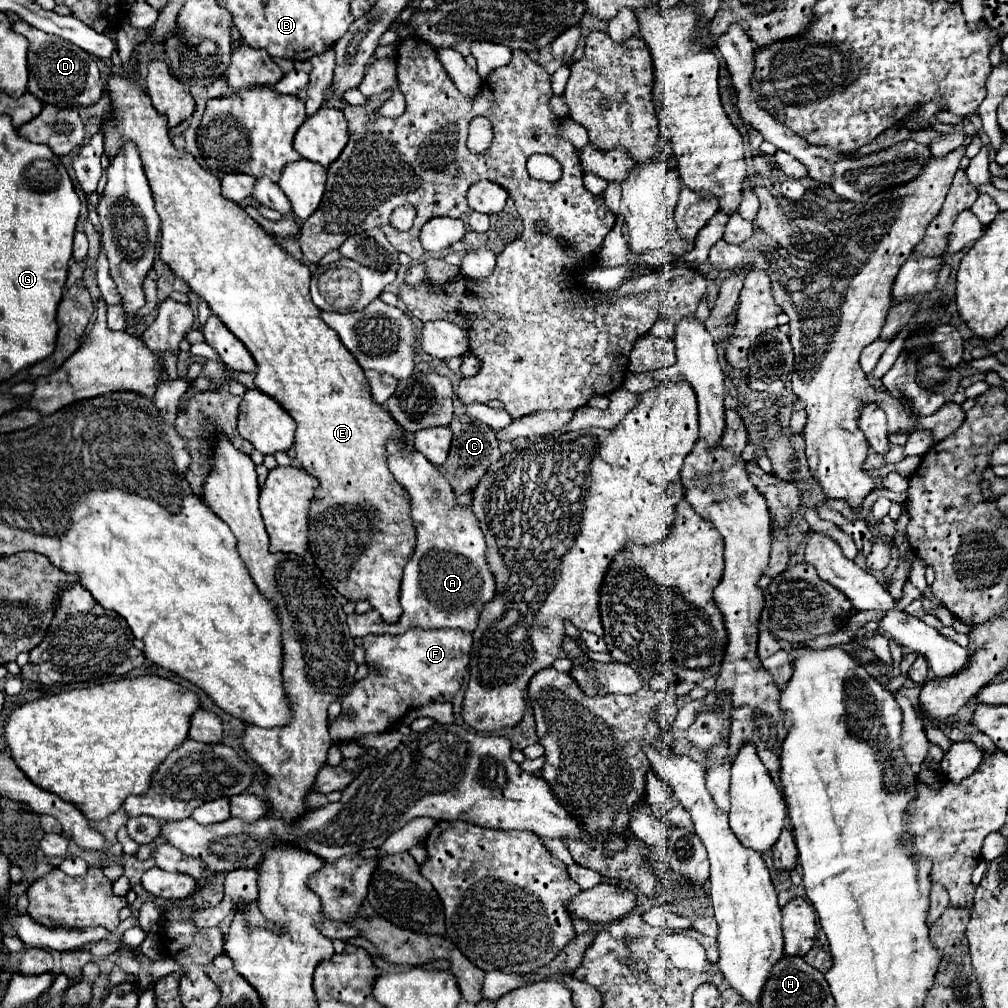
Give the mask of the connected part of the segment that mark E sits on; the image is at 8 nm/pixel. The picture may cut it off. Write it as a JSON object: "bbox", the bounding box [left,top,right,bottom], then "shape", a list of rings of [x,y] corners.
{"bbox":[100,74,416,624],"shape":[[[110,74],[106,80],[106,90],[112,100],[112,112],[100,122],[104,150],[112,160],[126,142],[134,142],[138,146],[156,202],[156,212],[162,220],[162,262],[166,262],[178,278],[182,278],[198,296],[202,296],[210,310],[226,324],[226,328],[248,348],[248,352],[252,352],[252,358],[256,360],[256,388],[280,402],[298,426],[294,442],[296,460],[320,482],[308,516],[310,552],[316,564],[344,598],[352,602],[366,600],[382,614],[386,622],[396,624],[402,612],[402,570],[416,548],[410,496],[404,492],[404,488],[400,488],[400,484],[396,484],[392,472],[388,472],[388,456],[384,456],[384,444],[400,436],[398,422],[384,406],[372,400],[364,370],[344,348],[336,332],[320,320],[320,310],[310,298],[312,274],[308,266],[284,252],[270,234],[256,226],[256,222],[240,204],[226,200],[220,194],[220,180],[206,172],[192,154],[174,148],[164,116],[154,110],[150,96],[142,86],[136,84],[136,80]]]}

